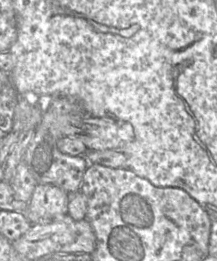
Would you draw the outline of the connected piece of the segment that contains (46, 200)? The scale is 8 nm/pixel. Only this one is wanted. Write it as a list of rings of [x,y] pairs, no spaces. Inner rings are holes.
[[[37,184],[24,212],[32,225],[68,214],[70,194],[52,185]]]

